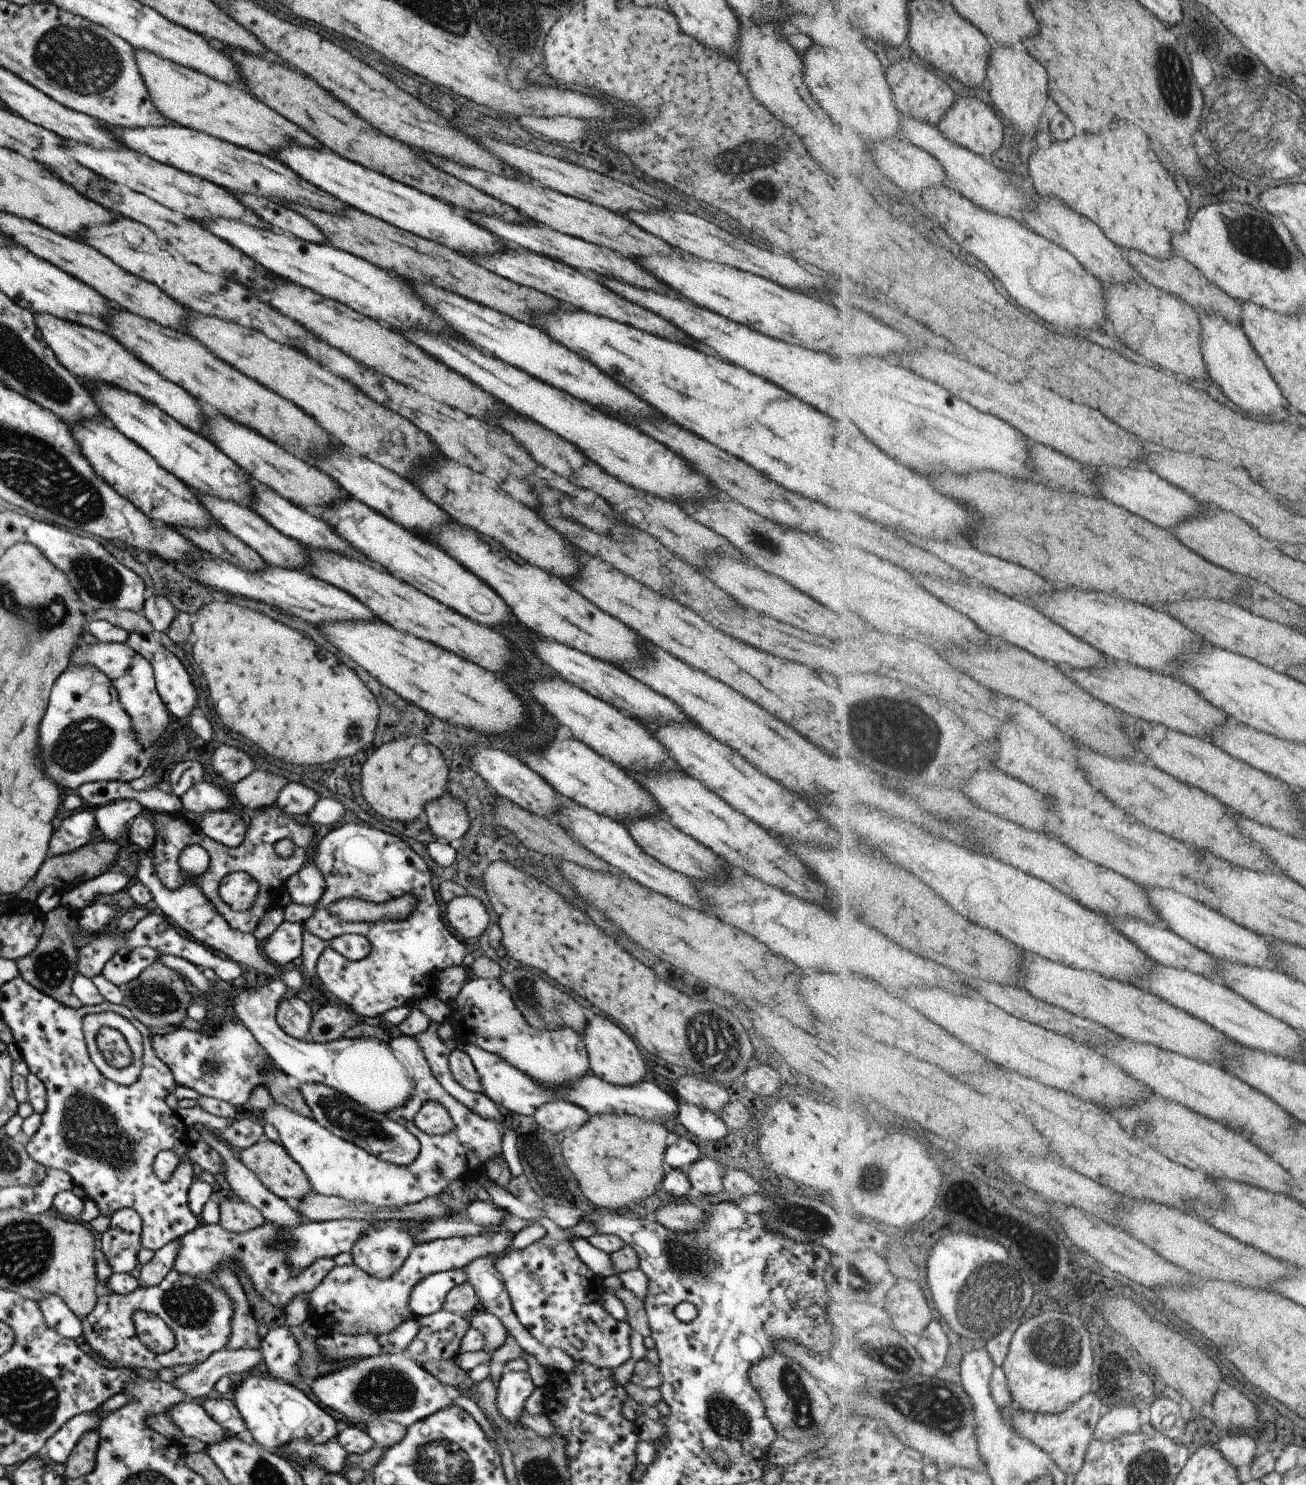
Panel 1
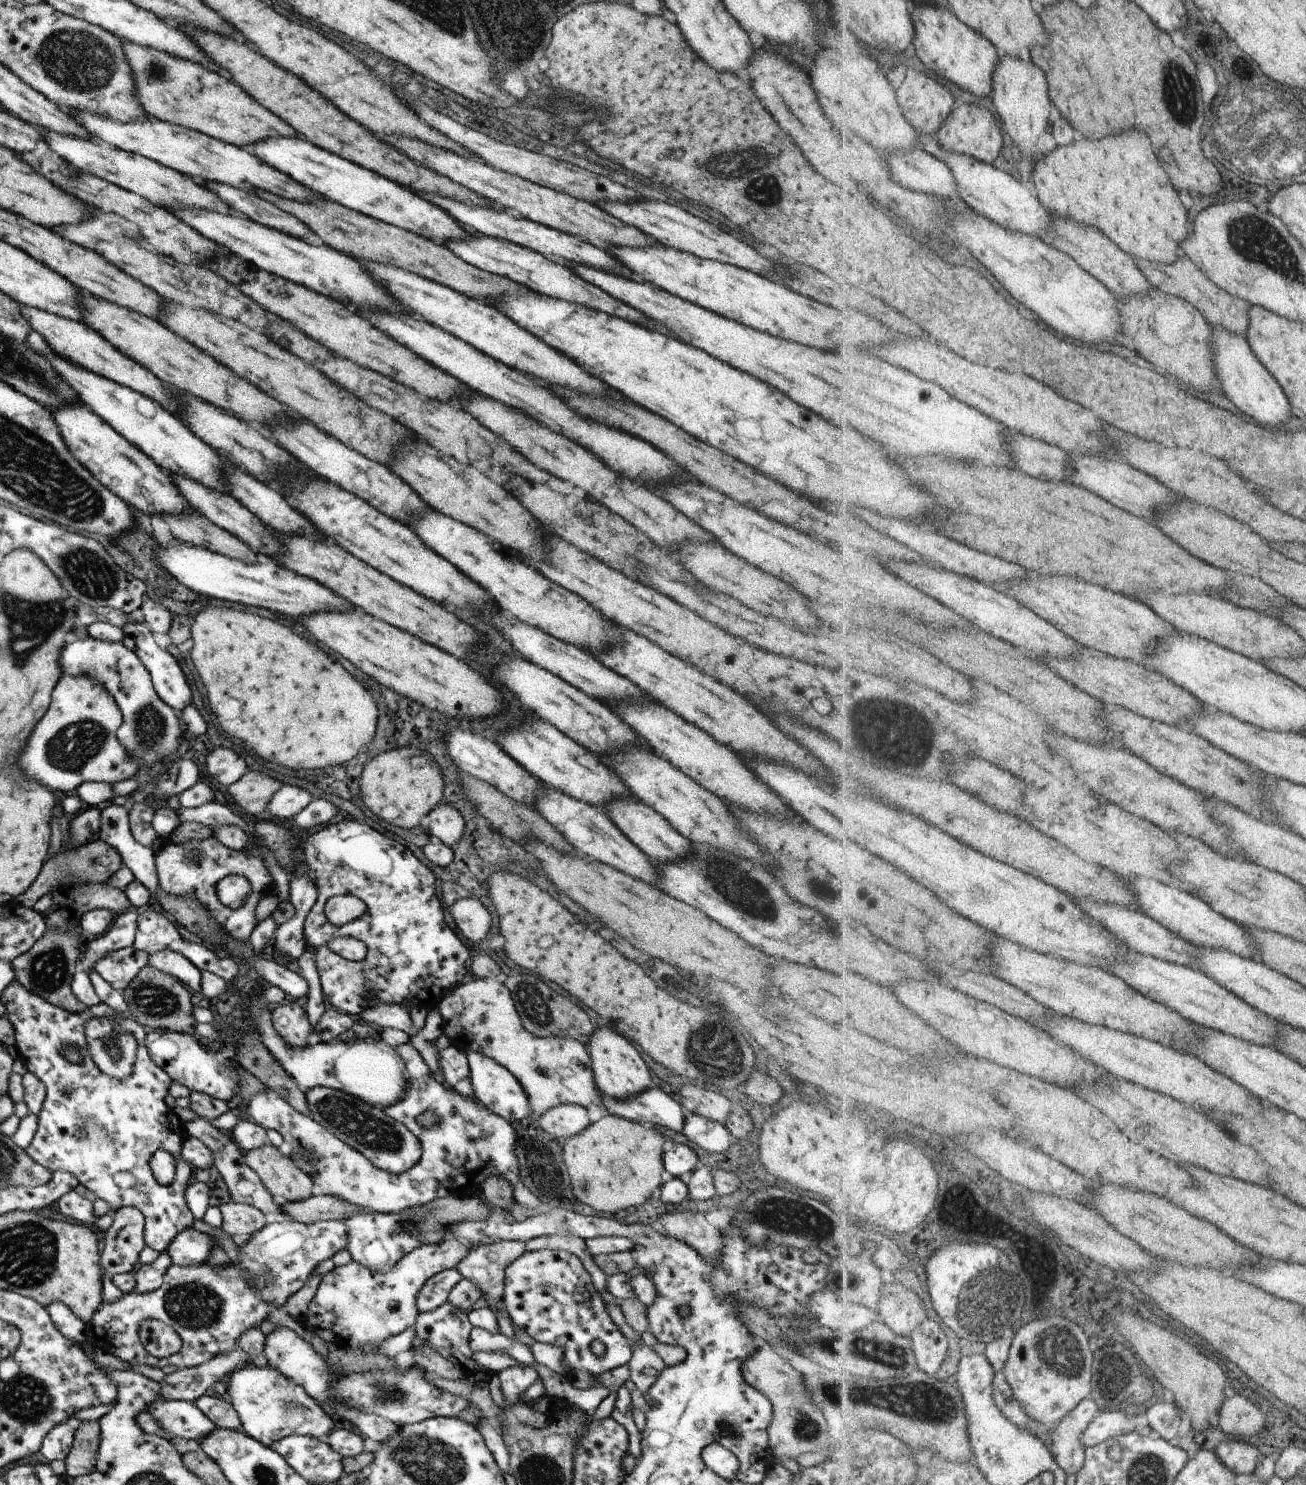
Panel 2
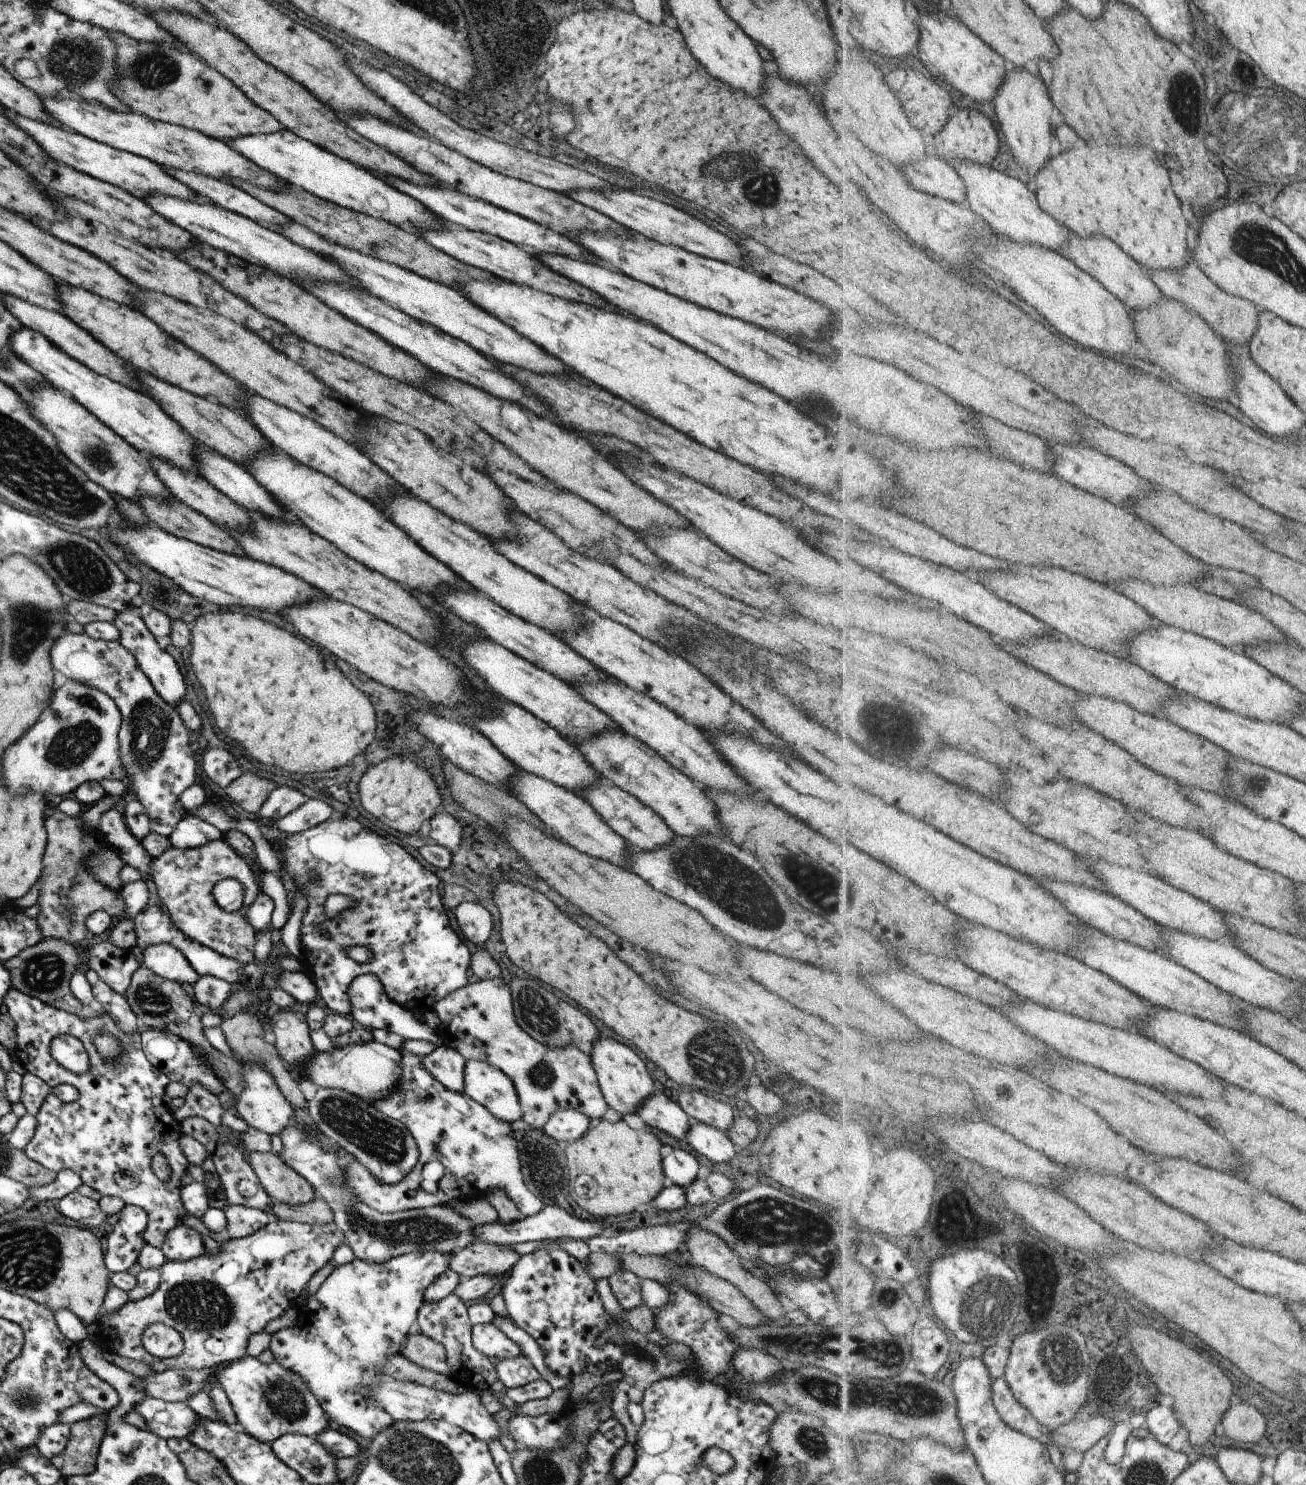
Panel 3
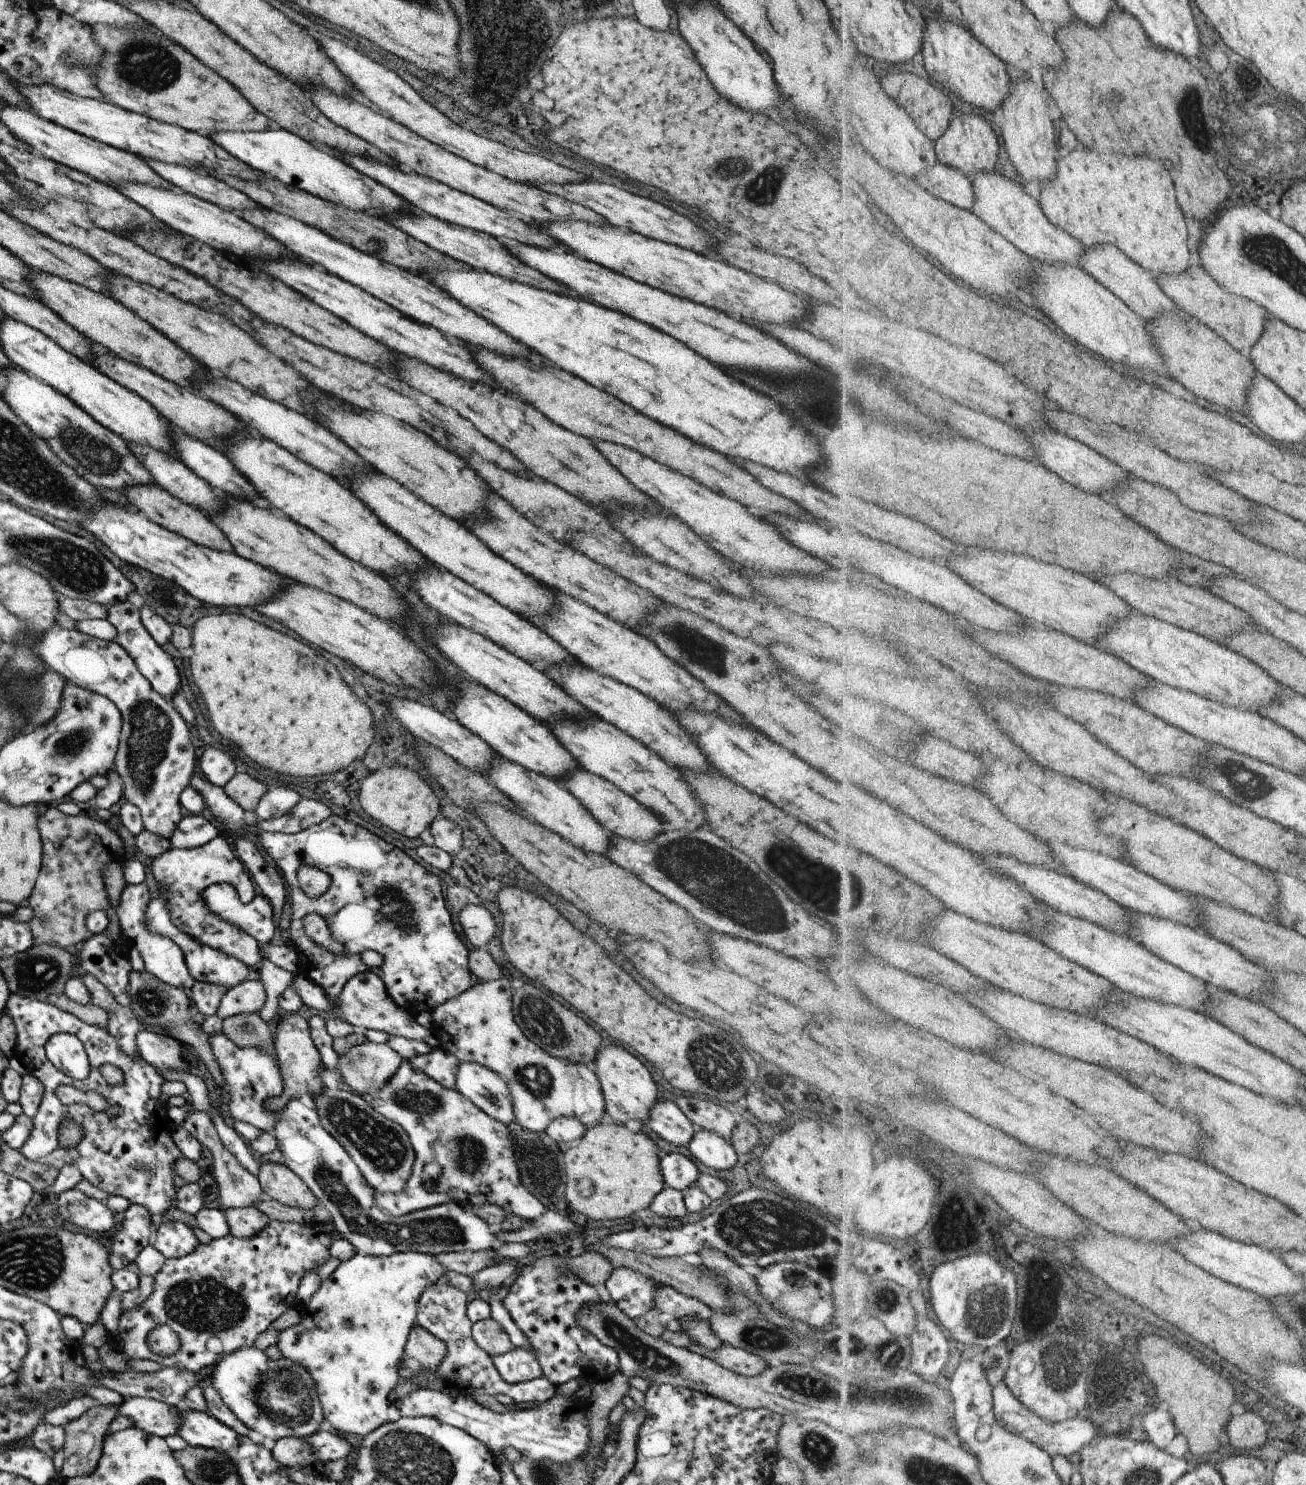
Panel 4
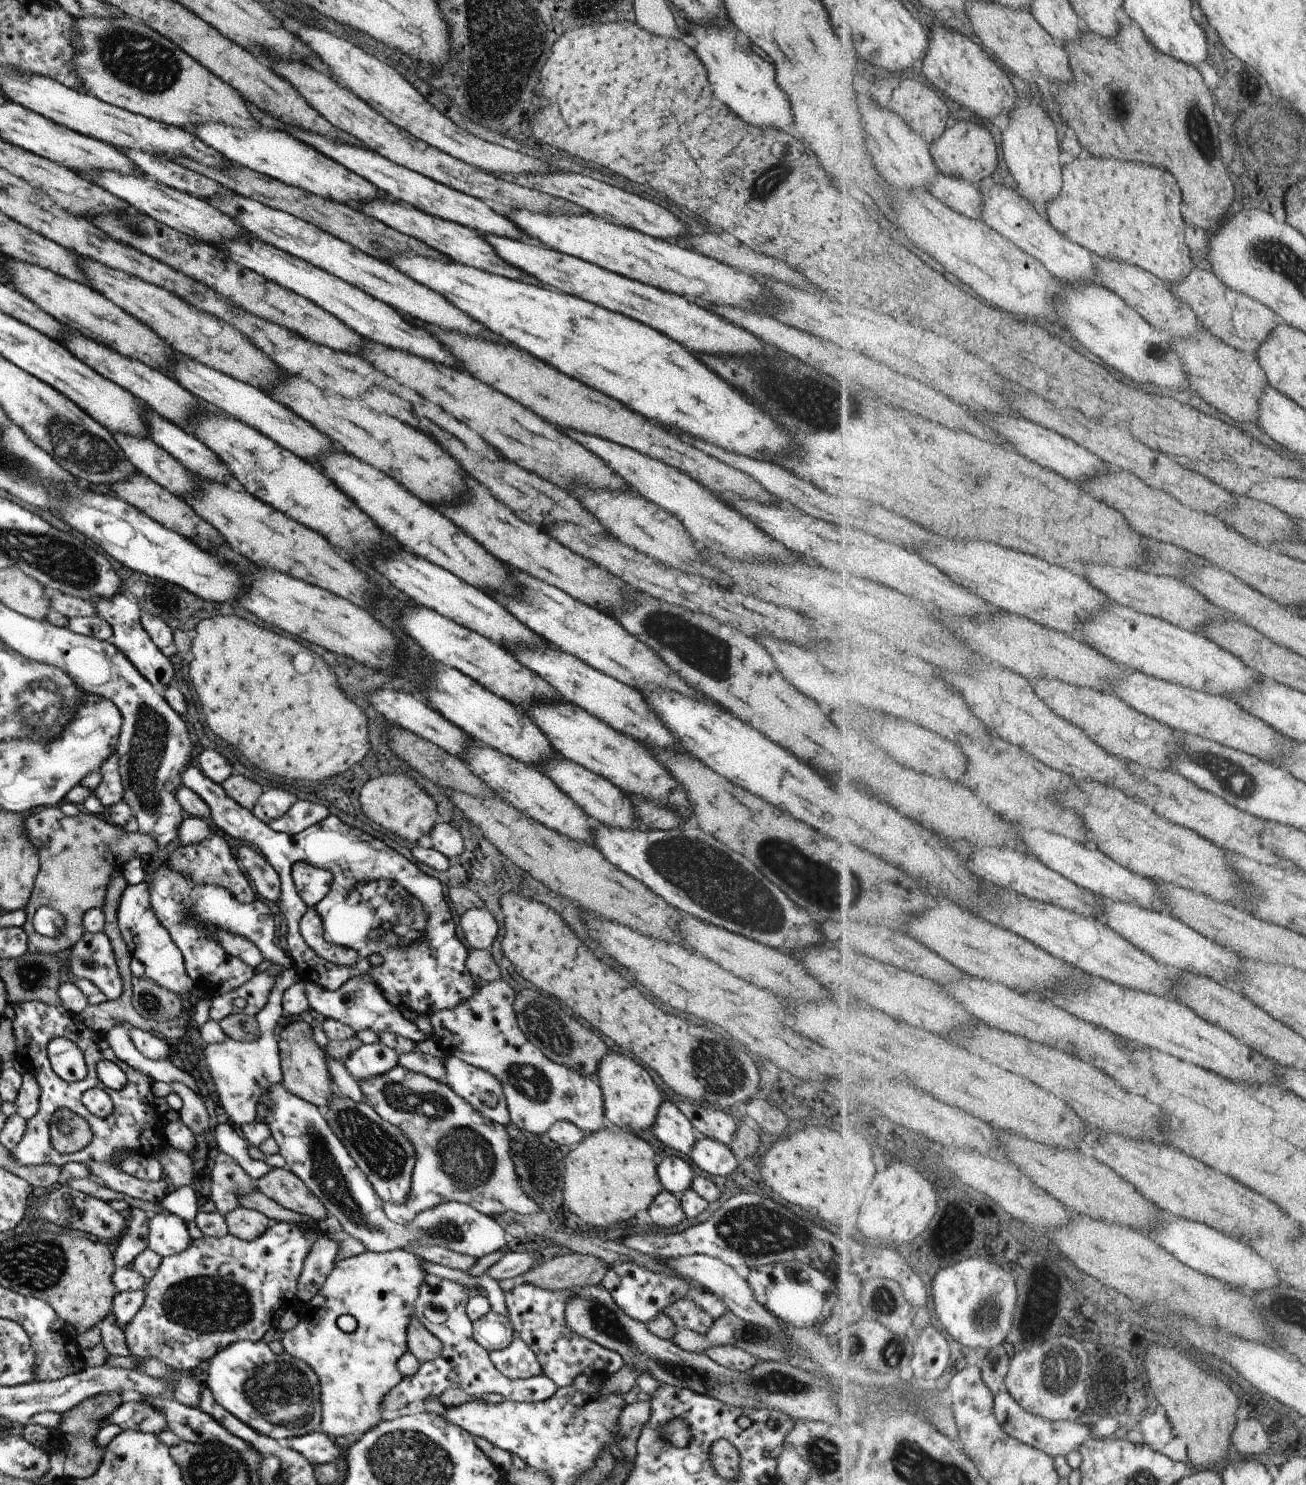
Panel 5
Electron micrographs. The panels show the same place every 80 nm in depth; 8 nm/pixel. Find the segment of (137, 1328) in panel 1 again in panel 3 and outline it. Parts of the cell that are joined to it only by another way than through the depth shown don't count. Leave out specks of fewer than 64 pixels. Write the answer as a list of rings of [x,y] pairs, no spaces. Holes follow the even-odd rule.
[[[155,1322],[142,1330],[140,1345],[149,1355],[163,1361],[182,1351],[183,1340],[174,1328]]]

